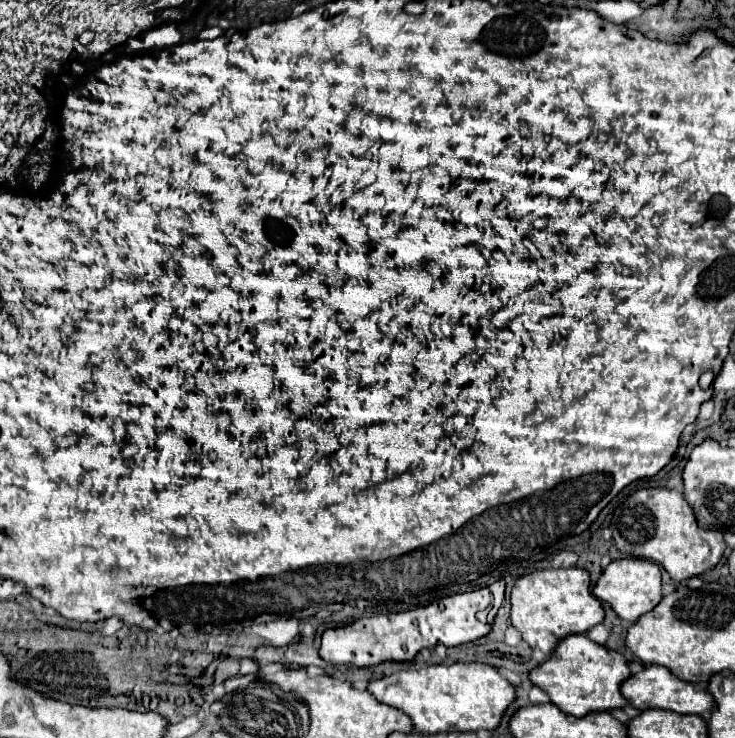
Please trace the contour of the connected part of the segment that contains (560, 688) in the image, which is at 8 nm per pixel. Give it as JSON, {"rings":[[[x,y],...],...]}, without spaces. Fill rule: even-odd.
{"rings":[[[567,635],[557,643],[545,663],[531,669],[529,679],[533,685],[543,689],[549,695],[551,703],[555,703],[561,711],[583,717],[591,711],[609,711],[623,707],[627,701],[619,693],[619,685],[629,675],[631,671],[627,661],[617,651],[593,643],[587,635]]]}

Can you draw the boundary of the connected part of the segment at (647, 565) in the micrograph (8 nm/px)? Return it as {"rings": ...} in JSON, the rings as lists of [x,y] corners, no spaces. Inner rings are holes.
{"rings":[[[633,557],[611,561],[603,569],[599,581],[595,583],[593,595],[599,601],[607,601],[621,619],[635,623],[641,615],[655,609],[663,597],[663,593],[661,593],[661,569],[655,561],[643,561],[643,559],[633,559]]]}

